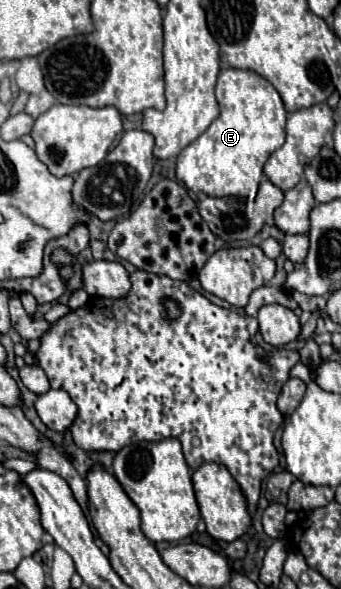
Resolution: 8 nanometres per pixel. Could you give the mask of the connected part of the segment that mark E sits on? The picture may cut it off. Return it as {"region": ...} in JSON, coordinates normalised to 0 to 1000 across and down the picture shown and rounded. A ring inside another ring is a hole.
{"region":[[[648,119],[630,163],[642,173],[642,200],[519,265],[516,302],[566,326],[742,341],[783,268],[836,241],[842,187],[818,156],[760,126],[730,119]]]}

